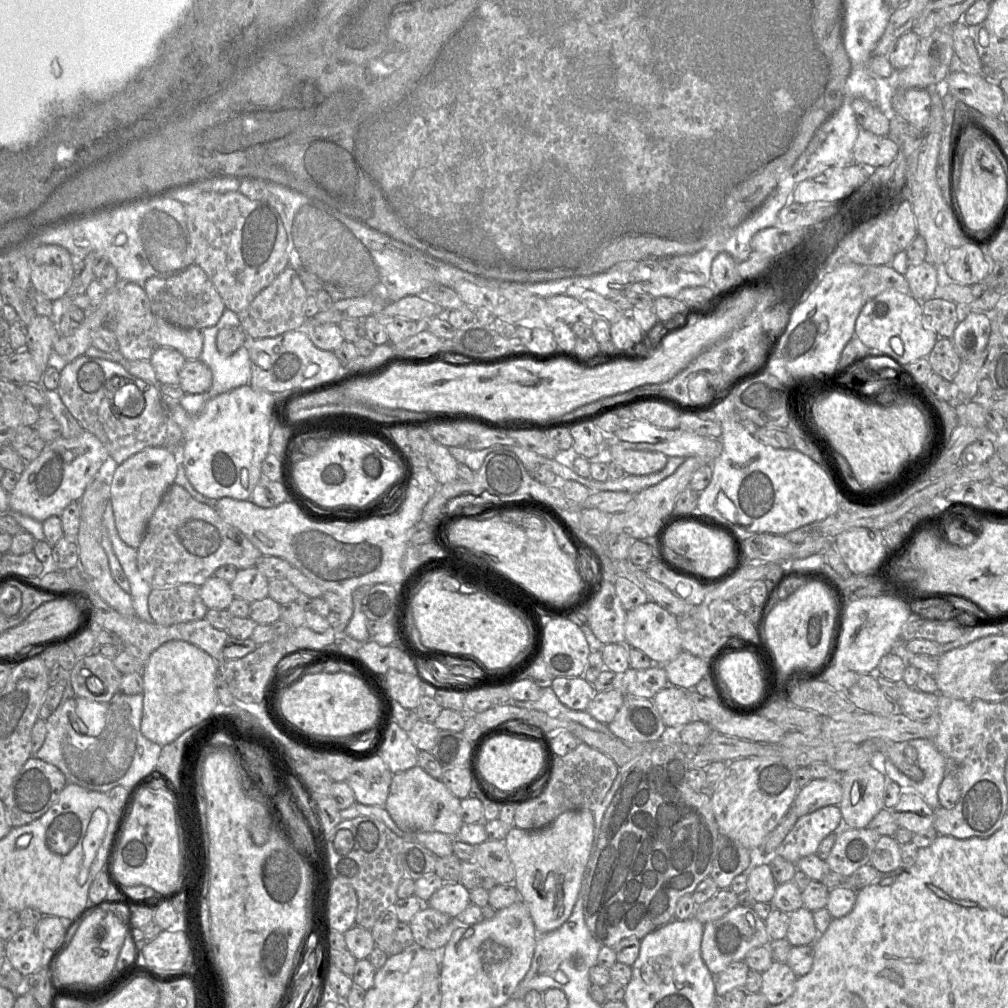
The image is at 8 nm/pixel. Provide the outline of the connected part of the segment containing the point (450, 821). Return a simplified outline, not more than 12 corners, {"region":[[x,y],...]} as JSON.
{"region":[[419,766],[392,775],[384,808],[402,831],[456,836],[460,799]]}

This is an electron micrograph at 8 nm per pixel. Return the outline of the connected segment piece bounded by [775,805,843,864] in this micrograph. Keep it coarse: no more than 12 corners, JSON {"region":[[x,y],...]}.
{"region":[[838,805],[800,817],[775,854],[791,863],[816,854],[843,828]]}

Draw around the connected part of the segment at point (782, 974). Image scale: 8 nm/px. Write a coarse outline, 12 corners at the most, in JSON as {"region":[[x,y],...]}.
{"region":[[773,961],[761,975],[759,993],[769,1005],[784,1002],[798,977],[786,963]]}

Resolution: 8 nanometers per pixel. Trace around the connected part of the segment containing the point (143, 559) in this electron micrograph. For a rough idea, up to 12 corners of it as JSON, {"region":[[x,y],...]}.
{"region":[[174,483],[137,566],[152,589],[201,586],[261,556],[214,506]]}

